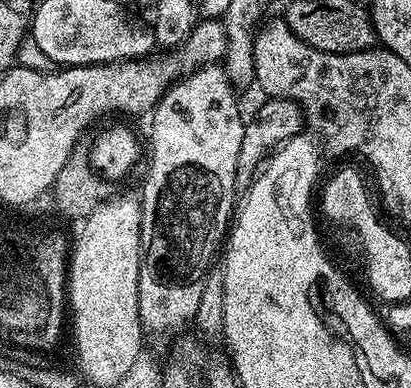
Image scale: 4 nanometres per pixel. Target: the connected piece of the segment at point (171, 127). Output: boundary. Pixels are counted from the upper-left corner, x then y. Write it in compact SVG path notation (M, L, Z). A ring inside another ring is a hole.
M222 64L203 65L195 69L186 77L175 82L159 102L156 103L151 117L151 162L147 165L147 178L143 181L143 193L141 192L141 271L139 272L139 321L144 330L155 337L171 337L174 333L182 331L186 325L190 326L197 315L197 303L201 303L201 291L203 281L207 273L213 268L213 262L221 249L221 242L229 229L229 218L233 213L233 201L231 199L237 190L235 172L237 171L237 155L240 154L242 133L245 117L239 114L239 103L235 99L237 89L231 84L230 79Z

